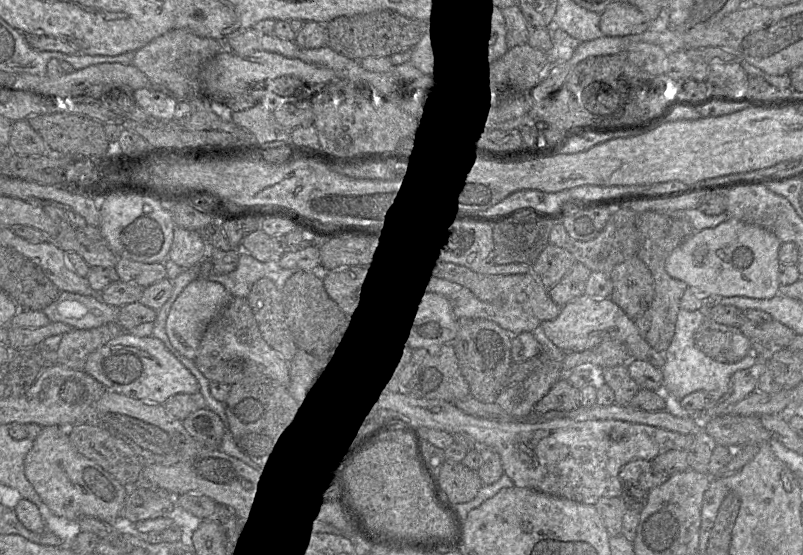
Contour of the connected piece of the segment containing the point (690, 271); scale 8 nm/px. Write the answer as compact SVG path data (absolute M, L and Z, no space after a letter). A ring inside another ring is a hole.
M732 217L714 228L694 231L668 256L667 273L690 287L697 287L713 299L723 297L748 297L771 299L779 294L779 249L782 242L770 231Z

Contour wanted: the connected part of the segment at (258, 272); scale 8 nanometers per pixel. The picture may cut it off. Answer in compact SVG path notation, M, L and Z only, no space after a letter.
M240 251L236 268L226 274L210 275L206 280L221 284L231 297L247 298L252 286L261 278L268 278L282 290L286 281L299 270L279 266L277 259L260 262L245 251Z

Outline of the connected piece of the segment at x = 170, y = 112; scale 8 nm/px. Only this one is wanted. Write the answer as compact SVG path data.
M151 88L136 89L132 95L137 105L151 118L174 120L178 101L173 96Z

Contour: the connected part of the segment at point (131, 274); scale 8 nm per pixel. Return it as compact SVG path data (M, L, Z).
M118 258L114 267L120 281L135 283L144 288L166 278L164 263L142 263Z

